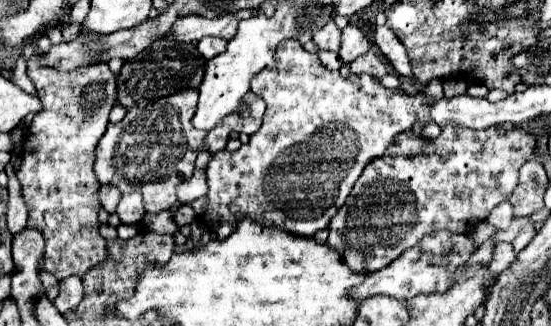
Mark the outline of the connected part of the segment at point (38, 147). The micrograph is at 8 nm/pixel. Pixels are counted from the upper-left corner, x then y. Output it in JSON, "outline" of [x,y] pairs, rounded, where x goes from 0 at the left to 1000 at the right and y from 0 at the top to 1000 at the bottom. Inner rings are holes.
{"outline":[[[64,163],[53,181],[49,230],[67,273],[67,298],[78,316],[78,340],[64,353],[49,420],[42,433],[42,506],[31,525],[31,549],[38,561],[38,592],[53,647],[49,696],[71,702],[82,733],[82,788],[74,801],[74,825],[89,831],[100,856],[118,856],[125,844],[151,850],[165,819],[191,794],[191,733],[176,702],[176,653],[183,641],[180,623],[180,549],[169,525],[172,451],[198,383],[198,347],[212,310],[212,230],[194,206],[194,193],[169,206],[143,206],[136,218],[103,218],[71,199],[71,169]]]}

